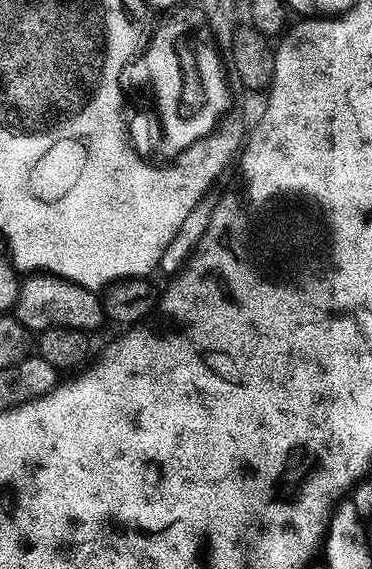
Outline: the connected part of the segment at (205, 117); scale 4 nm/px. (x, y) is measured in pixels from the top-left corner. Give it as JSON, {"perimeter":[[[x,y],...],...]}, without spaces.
{"perimeter":[[[200,24],[194,26],[195,30],[197,30],[197,59],[199,59],[199,67],[201,67],[203,83],[205,83],[207,89],[215,89],[215,91],[209,91],[209,93],[207,93],[211,103],[183,103],[183,105],[185,105],[183,109],[177,109],[177,105],[175,105],[175,109],[173,109],[173,101],[171,101],[171,109],[169,109],[169,113],[165,113],[165,99],[151,95],[151,97],[155,99],[155,103],[157,103],[157,111],[159,111],[159,115],[163,113],[163,115],[161,115],[161,117],[163,117],[163,123],[167,125],[167,129],[169,129],[169,133],[171,133],[171,135],[161,135],[163,141],[165,141],[165,151],[167,151],[167,155],[181,155],[181,157],[183,157],[188,149],[194,149],[195,145],[199,145],[199,142],[204,141],[206,136],[213,133],[215,127],[221,125],[223,122],[221,115],[229,115],[226,111],[221,111],[221,107],[233,107],[233,94],[228,85],[229,77],[227,73],[223,74],[223,65],[219,62],[220,50],[217,48],[217,45],[209,45],[209,34],[211,33],[203,33],[203,30],[205,30],[206,27],[206,25]]]}

